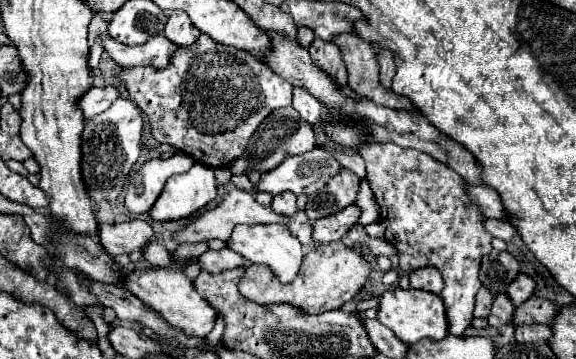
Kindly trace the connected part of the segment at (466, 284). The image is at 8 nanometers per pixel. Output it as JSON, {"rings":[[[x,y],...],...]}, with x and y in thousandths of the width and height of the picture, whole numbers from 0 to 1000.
{"rings":[[[641,396],[641,401],[627,401],[623,429],[630,435],[637,457],[637,507],[661,585],[658,607],[661,607],[661,624],[668,630],[668,669],[679,674],[693,702],[693,747],[720,752],[720,747],[752,741],[769,763],[773,808],[766,813],[766,830],[773,836],[773,858],[776,858],[780,930],[804,936],[807,914],[818,903],[818,886],[821,886],[825,819],[835,802],[835,786],[828,774],[835,724],[842,708],[856,696],[852,685],[856,657],[839,630],[842,602],[835,596],[828,568],[814,557],[811,513],[793,479],[786,479],[783,468],[773,468],[773,457],[752,446],[748,435],[727,418],[703,418],[689,401]]]}

